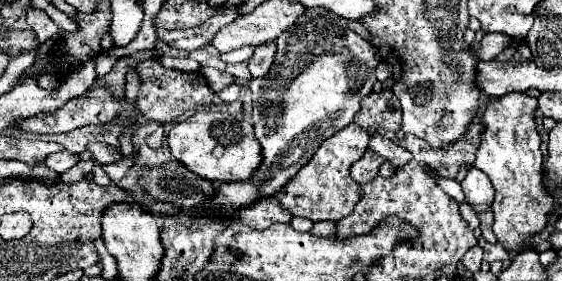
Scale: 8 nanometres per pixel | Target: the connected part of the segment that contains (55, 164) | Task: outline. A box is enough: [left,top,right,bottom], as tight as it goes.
[45,151,79,173]

